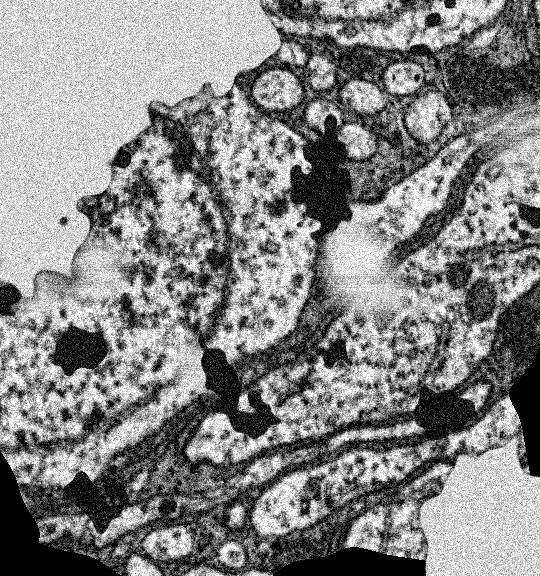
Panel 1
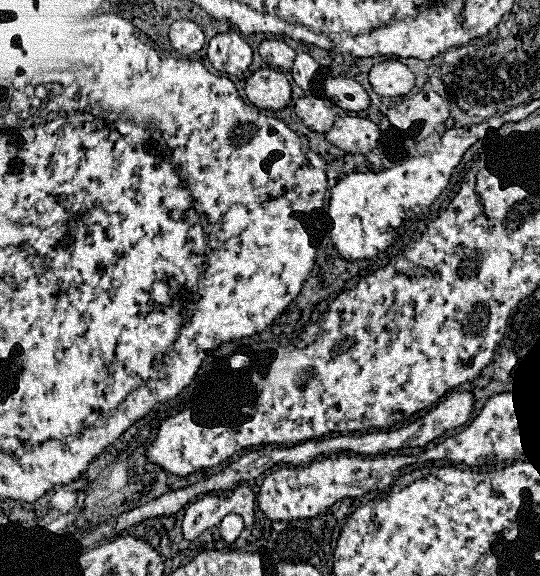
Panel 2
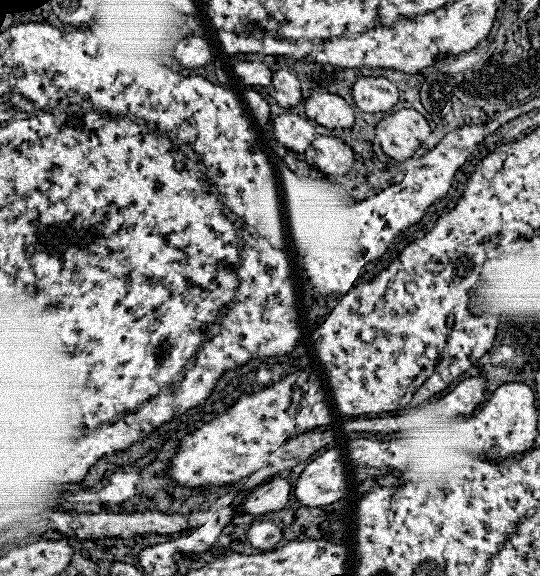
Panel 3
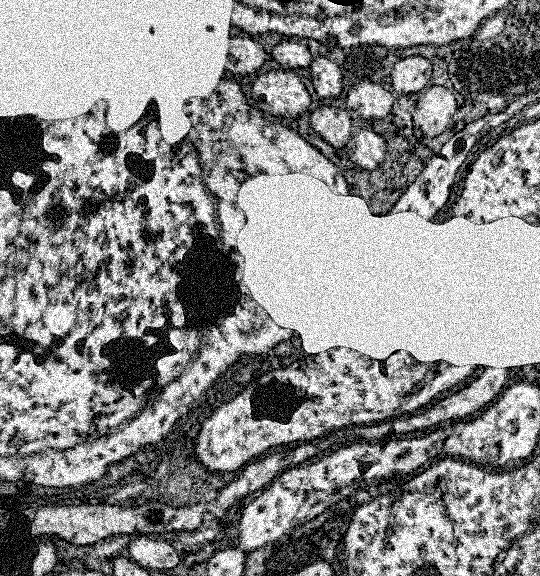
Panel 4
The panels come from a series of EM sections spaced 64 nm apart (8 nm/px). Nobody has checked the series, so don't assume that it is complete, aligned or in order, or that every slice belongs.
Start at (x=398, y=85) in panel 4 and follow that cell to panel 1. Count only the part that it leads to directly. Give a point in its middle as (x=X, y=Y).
(x=402, y=78)

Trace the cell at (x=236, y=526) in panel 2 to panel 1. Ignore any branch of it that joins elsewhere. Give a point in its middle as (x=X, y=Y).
(x=232, y=555)

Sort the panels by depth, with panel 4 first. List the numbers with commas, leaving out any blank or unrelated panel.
4, 1, 3, 2

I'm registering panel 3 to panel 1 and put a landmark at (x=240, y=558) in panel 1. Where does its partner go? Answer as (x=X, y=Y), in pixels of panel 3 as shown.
(x=277, y=538)

